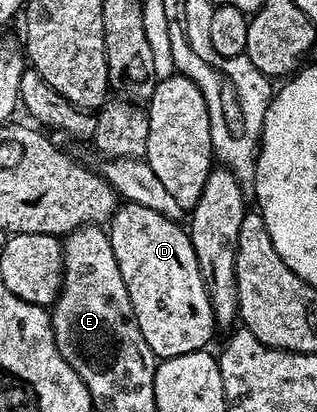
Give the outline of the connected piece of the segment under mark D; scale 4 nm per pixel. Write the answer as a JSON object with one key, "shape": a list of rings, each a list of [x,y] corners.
{"shape":[[[124,202],[117,207],[106,228],[114,246],[114,258],[118,258],[118,270],[122,270],[122,282],[126,282],[126,290],[130,294],[130,306],[134,310],[138,330],[142,330],[146,346],[150,346],[160,360],[178,358],[178,354],[203,352],[209,347],[212,335],[218,332],[210,298],[198,270],[198,258],[194,254],[191,235],[180,227],[177,221],[158,214],[158,210]]]}

